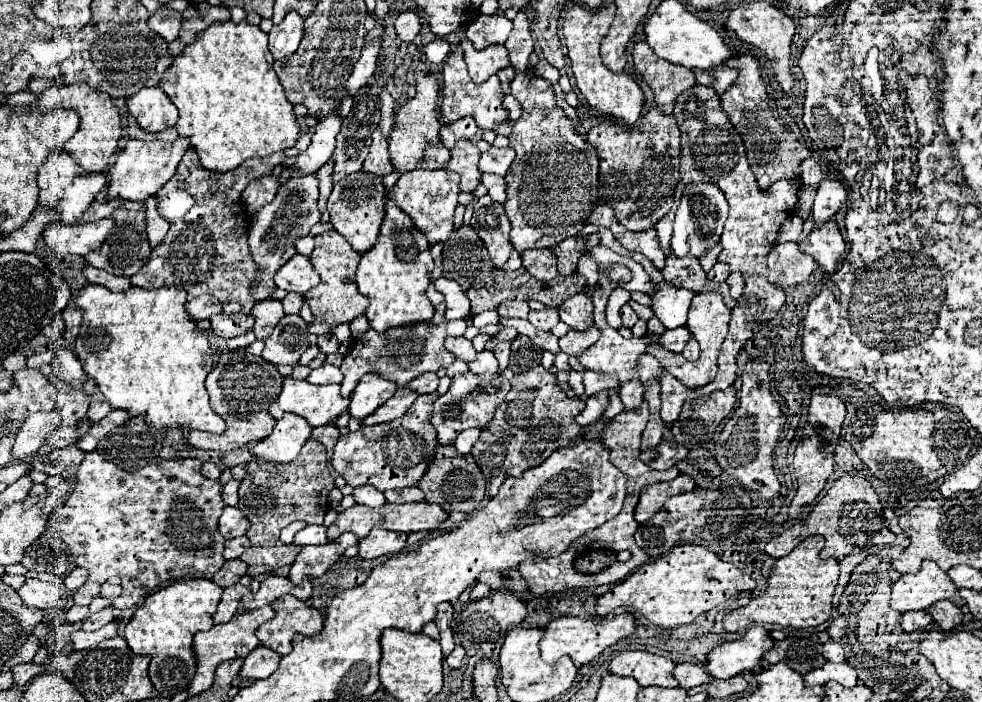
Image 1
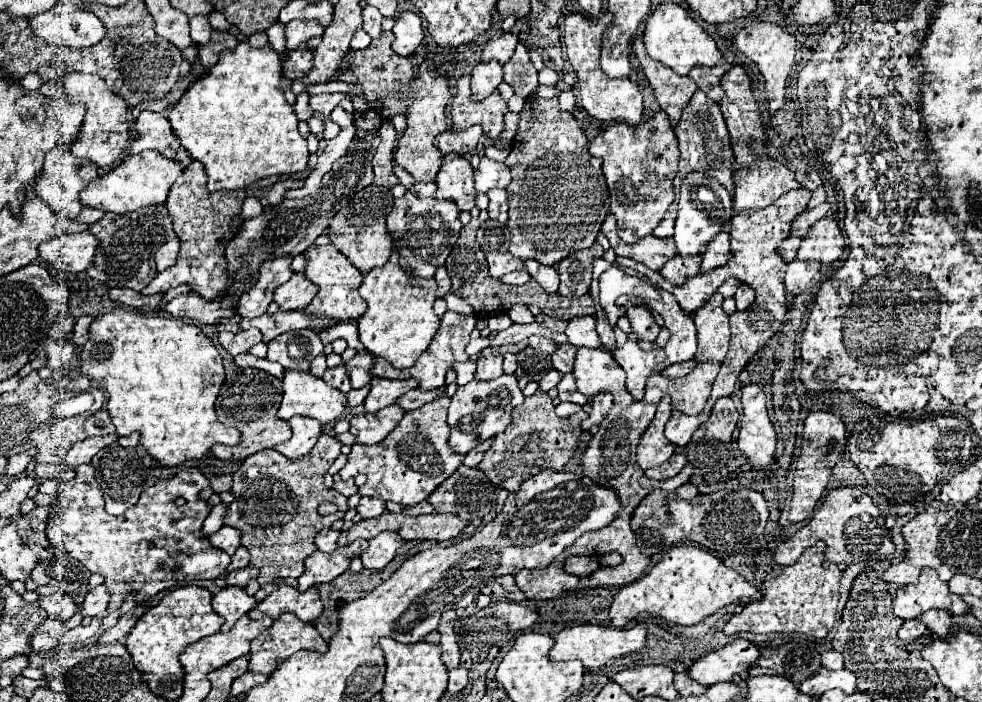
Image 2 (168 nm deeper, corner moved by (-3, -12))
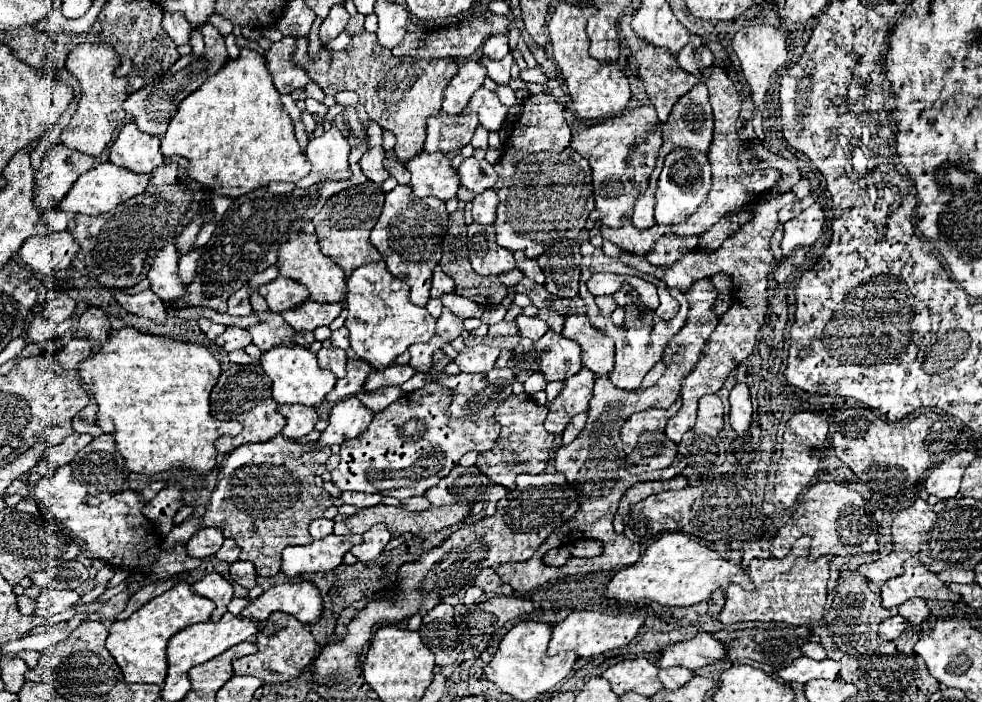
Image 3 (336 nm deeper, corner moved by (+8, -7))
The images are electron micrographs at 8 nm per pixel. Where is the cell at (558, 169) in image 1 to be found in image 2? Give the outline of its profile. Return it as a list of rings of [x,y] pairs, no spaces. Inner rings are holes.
[[[529,98],[525,102],[523,112],[519,114],[519,130],[513,140],[511,154],[505,160],[505,166],[511,170],[511,184],[507,186],[509,194],[509,222],[507,228],[511,232],[509,252],[521,260],[533,258],[545,266],[553,266],[561,262],[561,258],[589,248],[599,228],[609,214],[609,192],[601,172],[601,160],[593,158],[587,152],[587,138],[579,128],[577,120],[571,112],[563,112],[559,108],[557,98],[541,100]]]

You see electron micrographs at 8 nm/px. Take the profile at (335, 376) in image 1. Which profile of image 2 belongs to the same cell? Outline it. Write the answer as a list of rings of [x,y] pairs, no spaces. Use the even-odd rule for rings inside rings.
[[[341,362],[335,368],[327,368],[323,374],[323,380],[335,388],[339,388],[343,394],[347,394],[351,390],[351,380],[349,380],[349,372],[347,366]]]

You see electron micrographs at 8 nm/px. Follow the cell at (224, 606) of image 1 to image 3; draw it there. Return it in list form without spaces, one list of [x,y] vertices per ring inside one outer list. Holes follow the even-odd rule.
[[[220,573],[206,575],[202,581],[198,581],[198,583],[192,585],[192,591],[196,595],[202,595],[202,597],[206,597],[206,599],[210,599],[210,601],[216,603],[216,609],[212,613],[212,621],[220,621],[220,617],[226,613],[228,603],[234,597],[230,581],[224,579]]]

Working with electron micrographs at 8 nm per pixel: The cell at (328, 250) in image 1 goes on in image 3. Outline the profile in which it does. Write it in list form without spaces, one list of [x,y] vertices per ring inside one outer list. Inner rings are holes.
[[[300,233],[300,237],[286,241],[286,245],[282,245],[282,249],[278,251],[278,267],[280,275],[304,283],[310,291],[310,299],[316,303],[340,303],[346,299],[346,275],[338,263],[334,263],[320,251],[318,239],[314,235]]]

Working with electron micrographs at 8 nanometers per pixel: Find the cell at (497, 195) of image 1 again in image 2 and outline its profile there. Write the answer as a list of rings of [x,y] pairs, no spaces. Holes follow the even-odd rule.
[[[489,190],[487,196],[489,196],[489,206],[487,206],[489,218],[497,220],[499,224],[505,226],[507,224],[507,192],[505,190]]]

